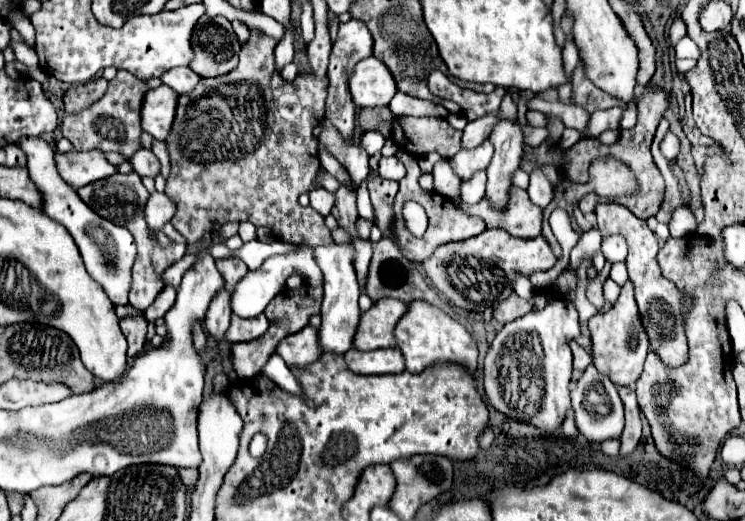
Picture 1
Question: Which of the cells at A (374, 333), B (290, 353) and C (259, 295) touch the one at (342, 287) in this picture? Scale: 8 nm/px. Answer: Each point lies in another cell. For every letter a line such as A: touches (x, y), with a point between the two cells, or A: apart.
A: touches (355, 329)
B: touches (318, 343)
C: touches (317, 266)

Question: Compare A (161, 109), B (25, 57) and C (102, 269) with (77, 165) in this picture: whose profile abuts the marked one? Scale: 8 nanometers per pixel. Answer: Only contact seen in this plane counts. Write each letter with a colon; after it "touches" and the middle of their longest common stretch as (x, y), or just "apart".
A: apart
B: apart
C: touches (61, 176)

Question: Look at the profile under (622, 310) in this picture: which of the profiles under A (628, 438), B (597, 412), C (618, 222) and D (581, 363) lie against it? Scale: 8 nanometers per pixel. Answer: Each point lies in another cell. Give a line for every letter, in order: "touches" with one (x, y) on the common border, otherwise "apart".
A: touches (625, 385)
B: touches (604, 374)
C: touches (639, 312)
D: touches (592, 356)

